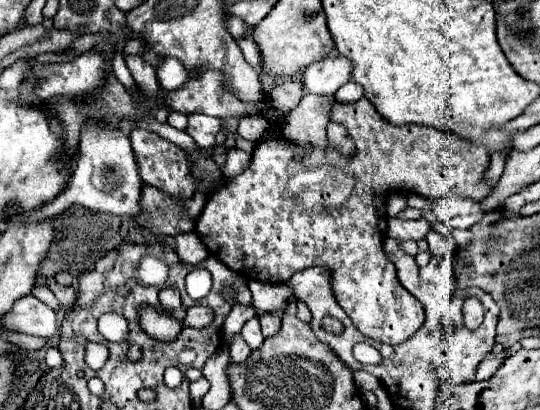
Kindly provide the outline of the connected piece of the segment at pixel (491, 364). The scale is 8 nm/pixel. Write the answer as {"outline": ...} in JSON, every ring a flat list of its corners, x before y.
{"outline":[[500,354,482,360,480,366,478,366,478,370,476,370,476,380,486,380,486,378,490,378,492,372,494,372,498,366,500,366]]}

